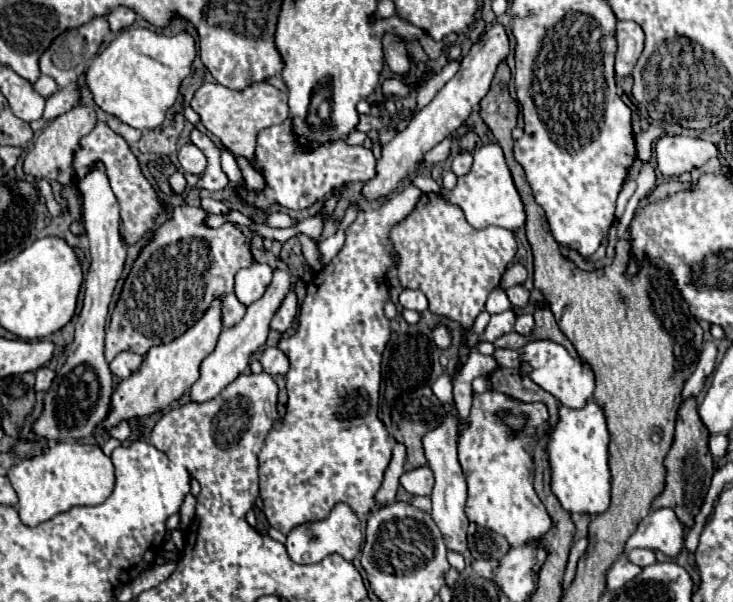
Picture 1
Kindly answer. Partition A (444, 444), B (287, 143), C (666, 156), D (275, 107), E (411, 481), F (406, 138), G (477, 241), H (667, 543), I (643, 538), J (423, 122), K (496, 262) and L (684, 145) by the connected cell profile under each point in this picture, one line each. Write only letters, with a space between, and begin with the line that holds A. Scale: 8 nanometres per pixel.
A
B
C L
D
E
F J
G K
H I

